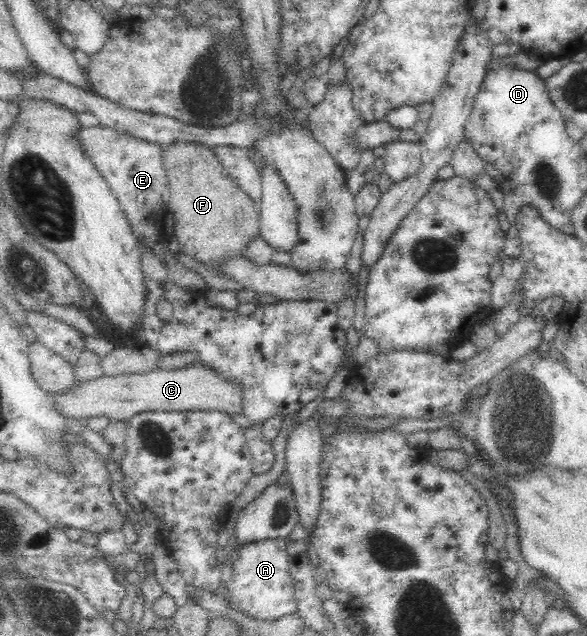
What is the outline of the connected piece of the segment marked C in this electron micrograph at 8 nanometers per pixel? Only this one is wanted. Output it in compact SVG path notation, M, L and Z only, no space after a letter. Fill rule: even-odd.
M201 362L178 369L161 369L144 372L143 374L121 374L121 376L102 375L87 382L77 382L77 386L67 394L53 395L55 407L66 417L71 417L79 422L92 421L99 415L105 415L112 421L129 420L133 415L145 411L183 412L189 410L215 410L235 416L243 415L245 399L243 399L243 383L227 377L223 373Z

